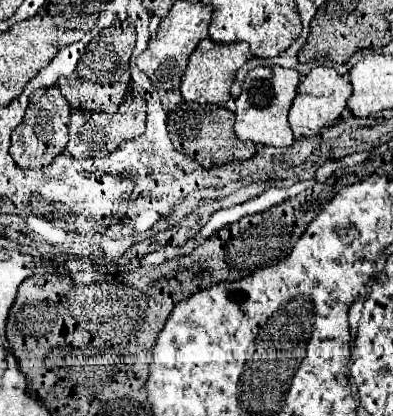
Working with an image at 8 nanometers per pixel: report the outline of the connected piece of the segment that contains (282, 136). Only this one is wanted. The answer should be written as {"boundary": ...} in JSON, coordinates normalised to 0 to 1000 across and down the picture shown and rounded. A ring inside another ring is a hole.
{"boundary":[[[651,161],[631,175],[616,228],[601,238],[601,296],[595,315],[606,334],[641,339],[687,353],[738,353],[748,344],[748,325],[733,296],[733,262],[753,233],[753,214],[763,200],[763,175],[753,166],[723,161]]]}

